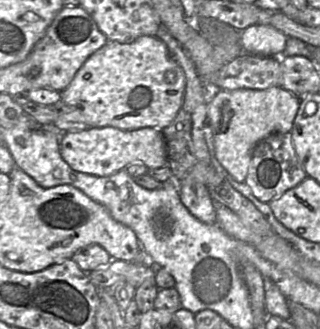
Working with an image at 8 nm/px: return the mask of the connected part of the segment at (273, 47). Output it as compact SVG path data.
M253 24L240 31L244 53L281 57L287 36L271 25Z

